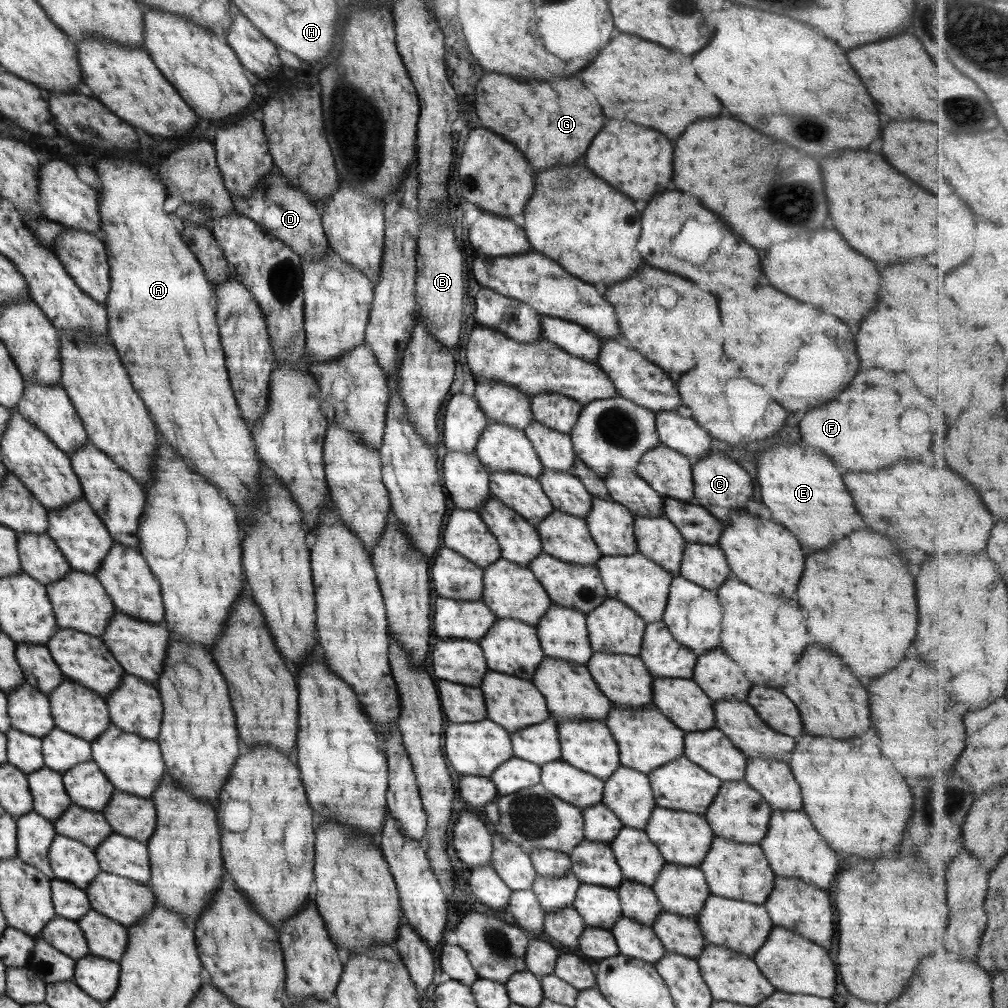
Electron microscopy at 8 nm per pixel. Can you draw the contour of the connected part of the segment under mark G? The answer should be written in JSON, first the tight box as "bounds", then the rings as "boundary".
{"bounds":[473,72,603,168],"boundary":[[[484,72],[477,82],[473,102],[481,126],[497,132],[519,148],[533,168],[573,164],[585,154],[591,138],[603,126],[603,116],[593,94],[587,92],[577,78],[553,78],[551,82],[533,80],[533,86],[529,86],[523,80],[513,82],[497,73]]]}

